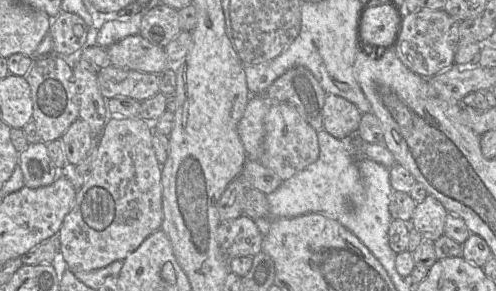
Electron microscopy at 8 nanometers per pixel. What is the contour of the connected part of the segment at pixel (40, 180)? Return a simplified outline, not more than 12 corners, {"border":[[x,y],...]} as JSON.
{"border":[[47,143],[29,144],[18,165],[28,188],[48,186],[59,175]]}

